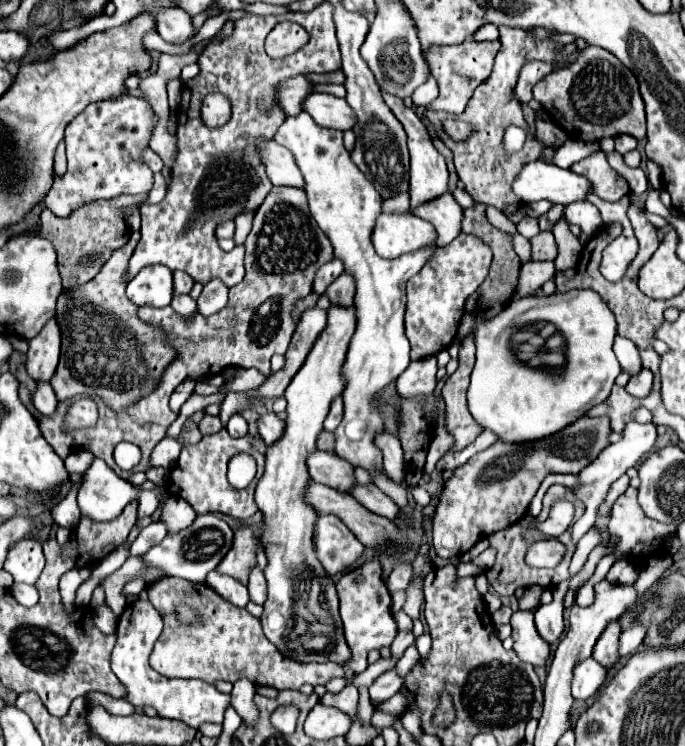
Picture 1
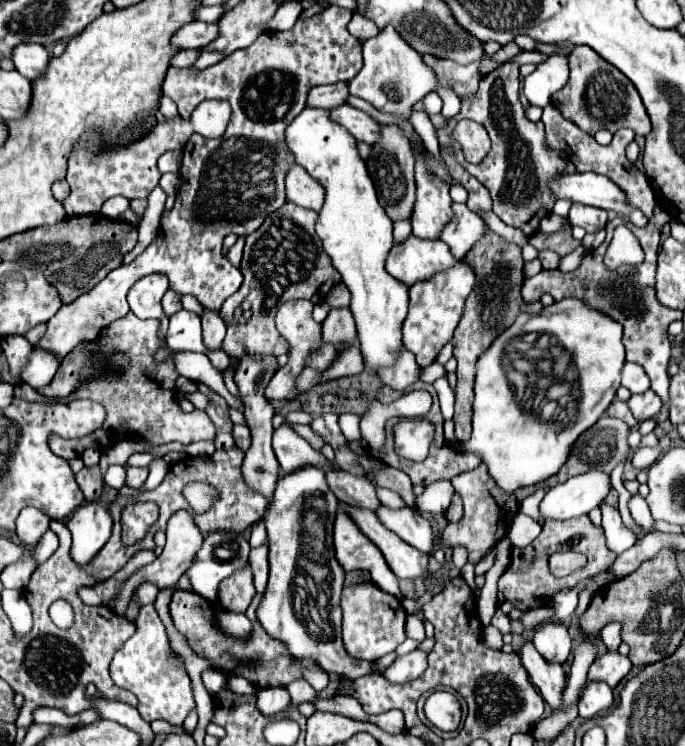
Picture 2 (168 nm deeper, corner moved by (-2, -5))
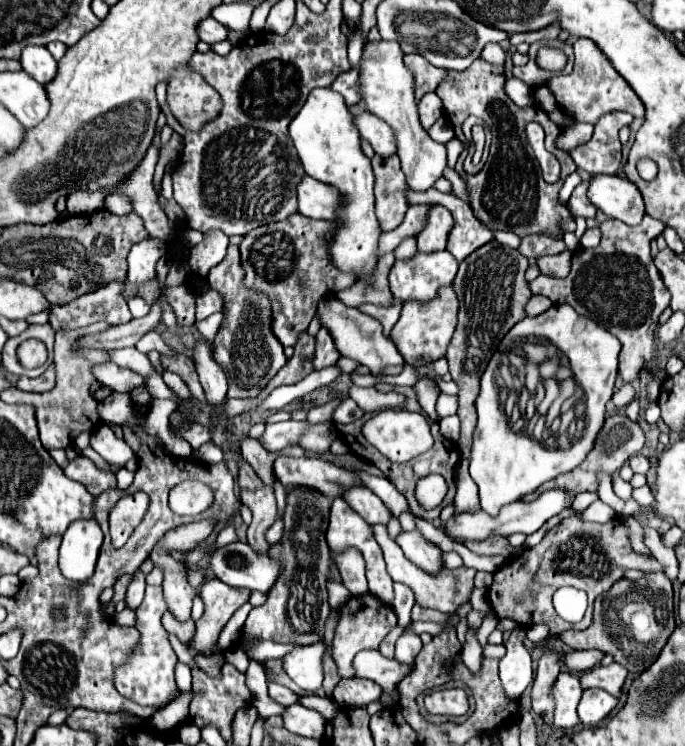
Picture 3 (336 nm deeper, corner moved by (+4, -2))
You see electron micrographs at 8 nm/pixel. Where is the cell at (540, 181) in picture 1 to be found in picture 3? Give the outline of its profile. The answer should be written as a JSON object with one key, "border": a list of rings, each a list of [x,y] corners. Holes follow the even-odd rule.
{"border":[[[594,176],[590,180],[588,198],[606,216],[630,226],[640,224],[646,214],[642,192],[624,176]]]}

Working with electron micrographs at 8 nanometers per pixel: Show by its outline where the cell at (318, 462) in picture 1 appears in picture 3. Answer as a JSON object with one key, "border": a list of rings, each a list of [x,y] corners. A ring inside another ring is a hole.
{"border":[[[366,486],[344,492],[344,500],[372,526],[374,524],[388,524],[392,518],[388,508],[382,504],[382,500],[376,494],[372,494],[372,490],[368,490]]]}

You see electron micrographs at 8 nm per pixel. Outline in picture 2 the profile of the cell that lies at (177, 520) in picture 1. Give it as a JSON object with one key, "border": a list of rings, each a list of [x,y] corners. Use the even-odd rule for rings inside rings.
{"border":[[[180,509],[176,511],[170,519],[168,519],[168,525],[166,525],[166,531],[168,531],[168,539],[166,539],[166,545],[164,545],[164,551],[146,567],[140,567],[136,573],[132,573],[118,589],[116,589],[116,595],[114,595],[114,613],[124,617],[126,611],[128,611],[128,605],[132,601],[132,593],[136,587],[140,587],[142,583],[152,583],[156,585],[158,589],[172,589],[178,579],[182,577],[182,573],[186,571],[186,565],[190,565],[190,561],[194,559],[194,553],[198,549],[198,545],[202,545],[202,533],[198,531],[196,523],[194,523],[194,517],[186,511],[186,509]]]}

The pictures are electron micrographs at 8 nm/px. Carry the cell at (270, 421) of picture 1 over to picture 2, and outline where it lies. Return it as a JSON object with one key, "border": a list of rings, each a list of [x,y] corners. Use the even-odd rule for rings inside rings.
{"border":[[[282,423],[274,429],[272,447],[276,453],[276,459],[280,467],[290,473],[302,465],[318,465],[318,467],[330,467],[328,461],[316,453],[308,441],[304,441],[288,423]]]}

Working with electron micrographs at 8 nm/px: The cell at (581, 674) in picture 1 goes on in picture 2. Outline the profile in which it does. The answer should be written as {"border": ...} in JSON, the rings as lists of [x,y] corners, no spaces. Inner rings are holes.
{"border":[[[590,681],[578,701],[580,717],[582,719],[596,717],[600,711],[606,711],[612,705],[612,701],[614,701],[612,689],[604,681]]]}

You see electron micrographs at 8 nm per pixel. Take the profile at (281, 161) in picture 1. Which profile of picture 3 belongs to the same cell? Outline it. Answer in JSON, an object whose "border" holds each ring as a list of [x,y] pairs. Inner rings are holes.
{"border":[[[306,176],[298,184],[298,206],[300,214],[314,220],[336,220],[338,210],[342,206],[340,192],[334,186],[322,184],[310,176]]]}

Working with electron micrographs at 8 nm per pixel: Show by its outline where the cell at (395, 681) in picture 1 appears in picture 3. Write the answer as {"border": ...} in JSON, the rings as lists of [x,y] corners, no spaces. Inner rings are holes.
{"border":[[[408,624],[408,628],[402,632],[402,636],[396,640],[396,660],[404,662],[404,664],[412,664],[416,654],[420,652],[422,648],[422,642],[420,642],[420,636],[414,634],[410,630],[412,624]]]}

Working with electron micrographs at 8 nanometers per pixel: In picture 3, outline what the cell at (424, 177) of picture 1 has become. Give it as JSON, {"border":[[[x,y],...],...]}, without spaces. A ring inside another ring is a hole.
{"border":[[[434,206],[428,214],[428,224],[426,228],[416,236],[418,240],[418,252],[438,252],[446,248],[448,234],[454,226],[452,214],[444,210],[444,206]]]}

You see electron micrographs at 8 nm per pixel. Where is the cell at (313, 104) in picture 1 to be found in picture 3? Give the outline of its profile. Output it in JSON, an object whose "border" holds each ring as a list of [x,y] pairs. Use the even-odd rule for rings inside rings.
{"border":[[[362,112],[354,118],[358,130],[360,130],[360,136],[364,140],[368,140],[374,148],[374,152],[382,158],[388,158],[388,156],[394,156],[396,154],[396,138],[392,134],[392,128],[382,122],[380,118],[376,118],[374,114],[370,112]]]}

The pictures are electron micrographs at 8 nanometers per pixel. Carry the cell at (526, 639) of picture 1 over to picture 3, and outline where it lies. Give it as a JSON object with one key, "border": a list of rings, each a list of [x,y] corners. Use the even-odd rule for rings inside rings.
{"border":[[[560,672],[556,684],[554,684],[554,700],[556,700],[556,716],[554,726],[572,730],[580,726],[580,718],[576,714],[576,706],[582,698],[580,680],[570,672]]]}

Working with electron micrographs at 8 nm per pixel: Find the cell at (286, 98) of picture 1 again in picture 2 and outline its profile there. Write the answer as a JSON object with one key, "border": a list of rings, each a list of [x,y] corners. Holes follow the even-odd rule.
{"border":[[[334,83],[334,85],[322,85],[322,87],[312,87],[308,97],[306,97],[306,107],[316,107],[316,109],[332,109],[334,105],[346,103],[348,89],[346,83]]]}

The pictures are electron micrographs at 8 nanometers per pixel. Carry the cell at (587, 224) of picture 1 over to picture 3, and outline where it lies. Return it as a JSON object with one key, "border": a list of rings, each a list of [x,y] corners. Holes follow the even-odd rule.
{"border":[[[582,182],[572,192],[570,204],[568,204],[572,216],[582,216],[582,218],[594,218],[596,216],[596,206],[588,200],[586,190],[588,190],[588,182]]]}

